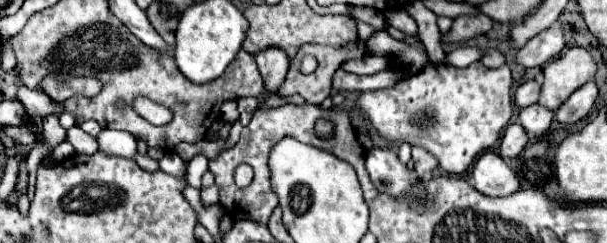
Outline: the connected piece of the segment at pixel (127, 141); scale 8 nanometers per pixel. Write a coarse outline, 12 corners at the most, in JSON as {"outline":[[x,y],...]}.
{"outline":[[103,129],[99,151],[135,159],[137,139],[127,131]]}

